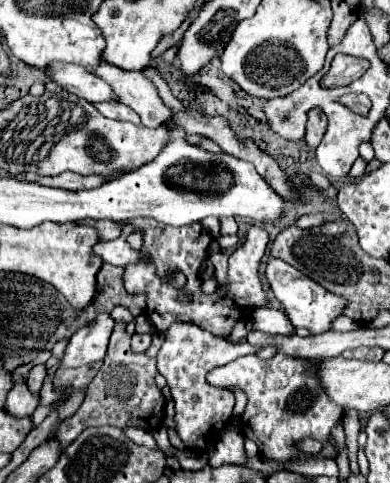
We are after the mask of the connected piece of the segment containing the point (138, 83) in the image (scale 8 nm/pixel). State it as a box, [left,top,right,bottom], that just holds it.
[95,60,175,128]

